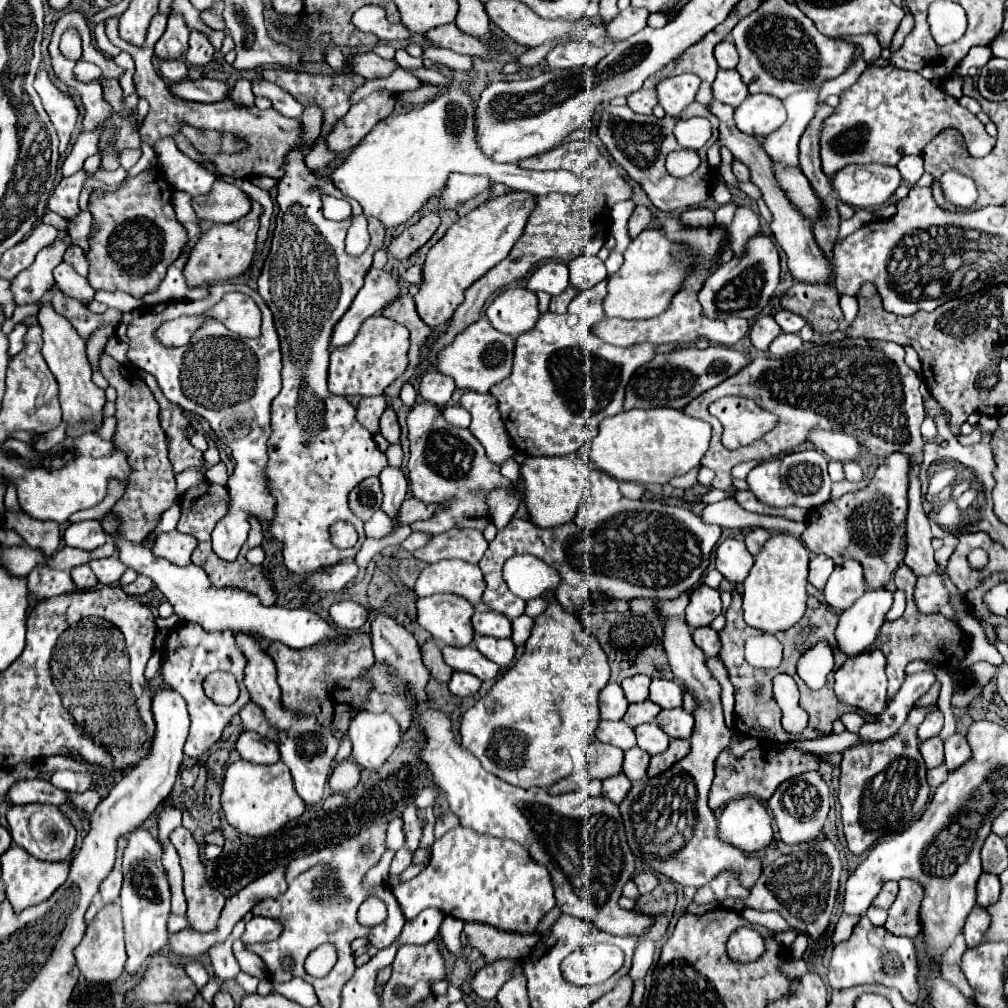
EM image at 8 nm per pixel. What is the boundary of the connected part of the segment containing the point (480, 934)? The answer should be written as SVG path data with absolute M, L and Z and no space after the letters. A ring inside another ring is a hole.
M466 922L464 924L466 940L472 948L480 950L486 964L492 964L496 960L518 960L530 954L540 940L538 934L514 934L514 932L502 932L488 924L478 922Z

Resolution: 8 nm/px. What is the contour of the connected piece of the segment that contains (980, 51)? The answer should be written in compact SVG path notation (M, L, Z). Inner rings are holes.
M976 46L970 49L965 58L956 67L955 73L965 76L971 67L982 68L992 58L992 52L988 46Z

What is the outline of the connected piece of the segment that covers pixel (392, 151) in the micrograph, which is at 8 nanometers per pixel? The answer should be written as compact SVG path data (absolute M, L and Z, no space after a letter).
M446 84L446 92L422 108L390 116L374 126L374 130L352 150L344 164L340 164L330 180L344 194L360 202L366 216L378 218L386 228L406 224L428 198L438 196L446 184L446 174L458 170L464 174L486 174L494 182L506 184L514 190L530 190L538 196L560 192L580 194L586 182L568 170L536 172L524 170L518 164L490 162L474 142L474 106L470 96Z

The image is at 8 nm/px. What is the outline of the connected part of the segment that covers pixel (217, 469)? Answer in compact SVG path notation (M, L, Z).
M218 462L218 464L214 464L208 472L206 472L206 478L210 480L210 482L214 482L214 484L226 484L228 482L228 468L226 468L226 464L222 464L222 462Z

